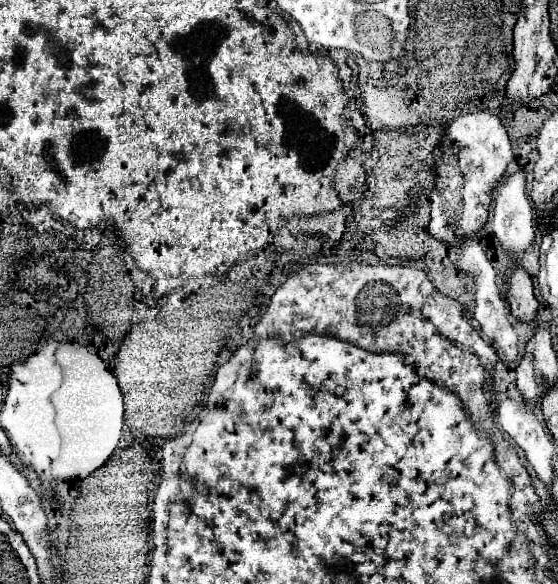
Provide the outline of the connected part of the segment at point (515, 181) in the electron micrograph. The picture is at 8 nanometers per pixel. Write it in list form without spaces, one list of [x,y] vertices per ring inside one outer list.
[[[521,168],[511,176],[503,176],[503,180],[493,190],[493,202],[495,202],[495,208],[493,208],[493,234],[499,238],[501,246],[507,250],[507,254],[513,260],[519,260],[535,240],[533,210],[531,210],[529,196],[525,194],[525,174],[523,174]]]

